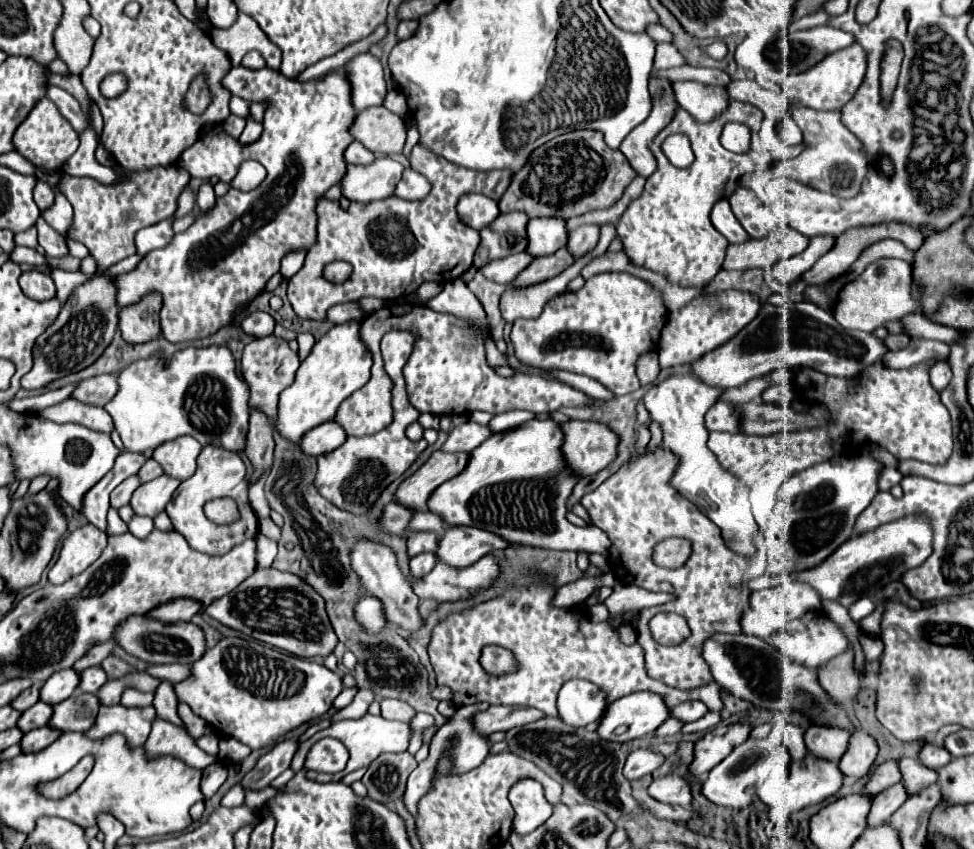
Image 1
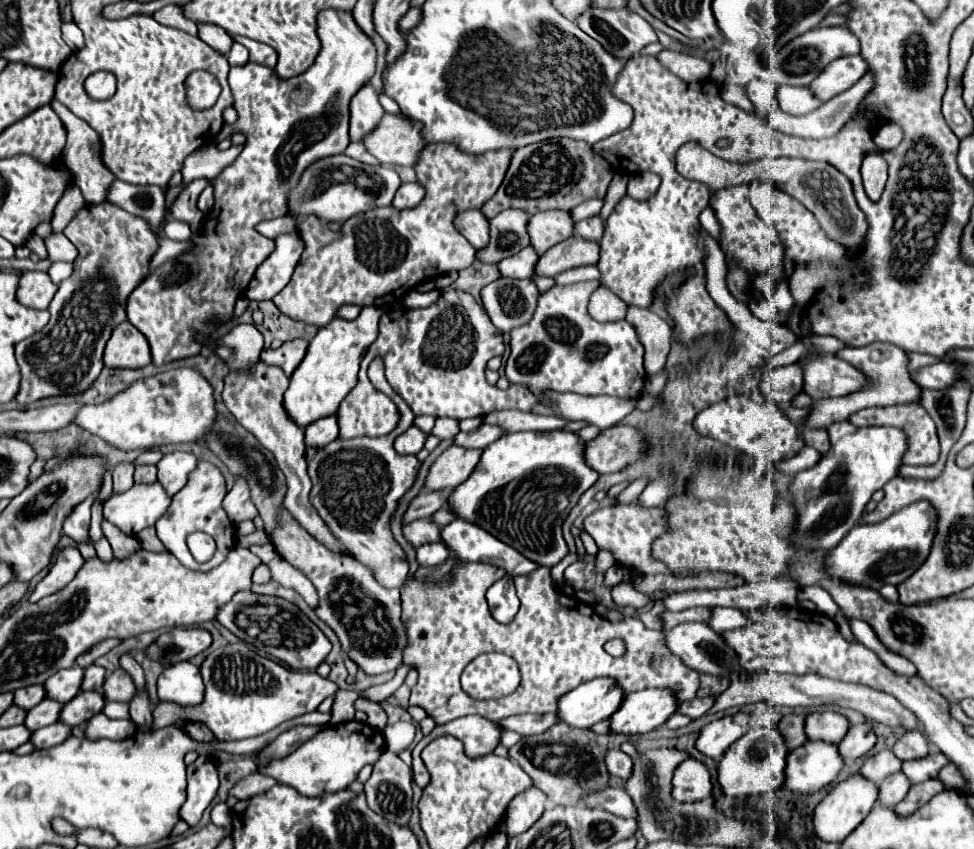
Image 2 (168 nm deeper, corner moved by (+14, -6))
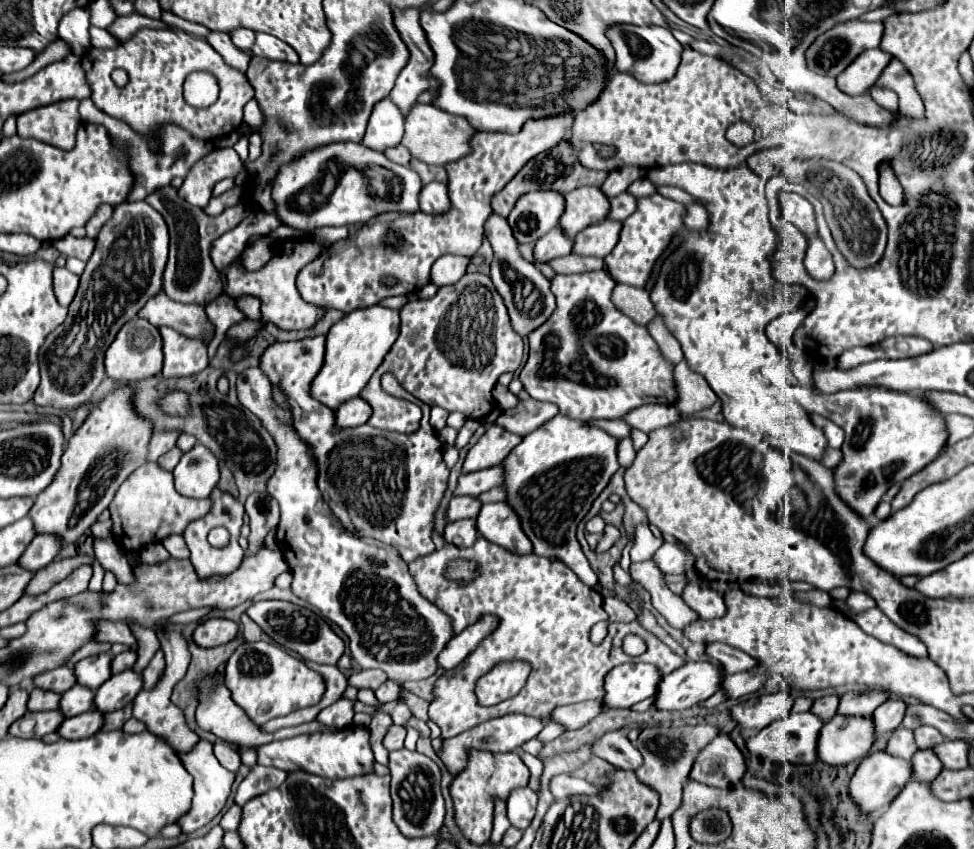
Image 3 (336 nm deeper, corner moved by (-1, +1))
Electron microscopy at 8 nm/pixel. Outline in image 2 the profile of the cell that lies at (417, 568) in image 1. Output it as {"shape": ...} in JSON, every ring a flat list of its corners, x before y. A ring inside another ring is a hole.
{"shape":[[443,541,437,543,429,543,429,545,421,545,417,547,417,561,419,565,437,565,443,563,445,559,449,559,449,549]]}

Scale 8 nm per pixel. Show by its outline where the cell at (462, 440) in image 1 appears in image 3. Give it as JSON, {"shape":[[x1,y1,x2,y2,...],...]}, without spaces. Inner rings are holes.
{"shape":[[528,398,528,400,520,400,520,404,516,408,504,410,502,416,498,416,496,424,512,434,526,436,532,430,536,430,538,426,542,426,544,422,548,422,550,418,554,418,556,414,558,414,556,404]]}

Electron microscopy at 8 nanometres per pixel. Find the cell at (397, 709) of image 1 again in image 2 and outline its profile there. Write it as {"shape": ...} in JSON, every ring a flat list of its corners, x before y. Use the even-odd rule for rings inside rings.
{"shape":[[357,699,355,701,355,709,363,709,369,717,367,717,367,725,377,729,377,731,383,731,385,729,385,723,387,723,387,715,383,711,383,707,379,703,373,703,373,701,367,701,367,699]]}

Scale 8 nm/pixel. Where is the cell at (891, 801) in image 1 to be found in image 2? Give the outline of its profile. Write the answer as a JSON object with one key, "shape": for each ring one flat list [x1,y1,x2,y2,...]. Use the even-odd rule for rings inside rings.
{"shape":[[897,771,893,775,889,775,881,785,881,793,879,793,879,803,881,805,887,805,887,807,895,807,909,791,909,779,905,777,905,773]]}

